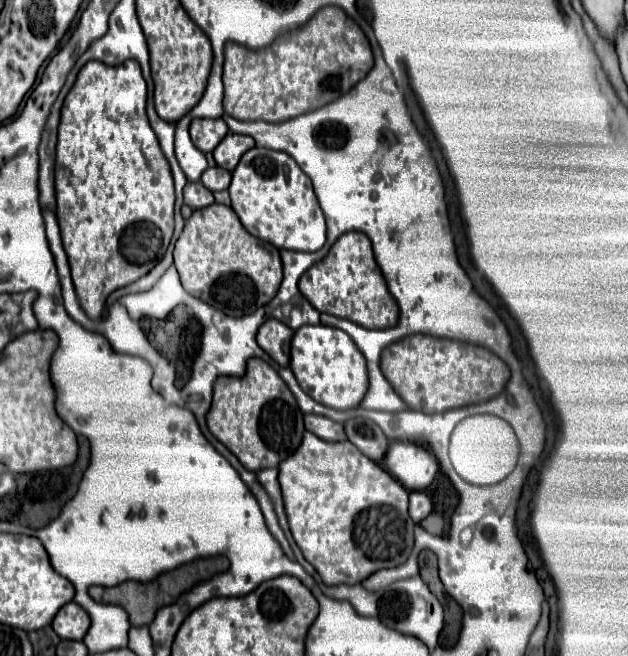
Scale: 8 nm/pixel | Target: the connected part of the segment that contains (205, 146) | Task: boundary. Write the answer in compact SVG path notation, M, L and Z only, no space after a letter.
M197 118L191 122L191 140L201 152L213 152L217 144L225 138L229 132L227 124L217 118L217 120L207 120L207 118Z

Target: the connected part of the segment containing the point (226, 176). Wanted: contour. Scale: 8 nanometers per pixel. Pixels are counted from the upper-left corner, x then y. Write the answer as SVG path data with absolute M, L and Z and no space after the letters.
M207 168L201 176L201 182L205 188L209 188L211 192L215 190L227 190L229 188L229 182L231 182L231 172L227 172L225 168Z

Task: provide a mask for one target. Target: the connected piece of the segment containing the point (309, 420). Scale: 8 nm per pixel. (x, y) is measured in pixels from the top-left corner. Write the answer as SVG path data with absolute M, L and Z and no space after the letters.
M307 414L305 416L305 428L309 432L313 432L315 436L327 440L327 442L343 442L347 440L345 432L343 432L343 424L333 422L325 416L317 416L317 414Z

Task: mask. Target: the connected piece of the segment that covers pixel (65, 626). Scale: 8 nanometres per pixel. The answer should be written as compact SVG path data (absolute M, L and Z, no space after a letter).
M75 602L65 604L53 620L53 628L63 640L83 640L89 626L89 614Z

